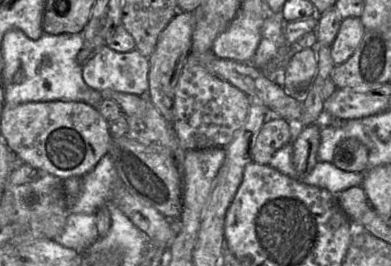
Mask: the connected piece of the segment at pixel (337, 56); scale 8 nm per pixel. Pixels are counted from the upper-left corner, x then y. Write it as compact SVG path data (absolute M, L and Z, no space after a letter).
M360 17L342 19L338 34L331 45L331 57L335 65L340 65L351 57L365 31Z

